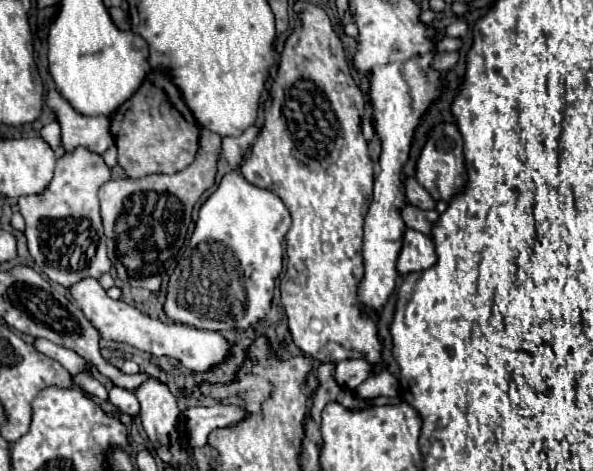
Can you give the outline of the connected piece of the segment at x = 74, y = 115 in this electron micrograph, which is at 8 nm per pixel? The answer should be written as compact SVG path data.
M55 90L49 92L47 104L55 112L61 126L61 142L65 152L73 152L77 146L85 146L89 152L103 156L113 144L107 116L83 116L67 100L59 98Z

